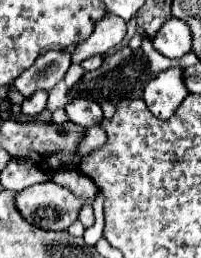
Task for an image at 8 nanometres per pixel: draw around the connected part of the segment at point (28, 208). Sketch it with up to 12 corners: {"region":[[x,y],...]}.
{"region":[[48,181],[16,193],[16,209],[44,231],[64,231],[84,201]]}

